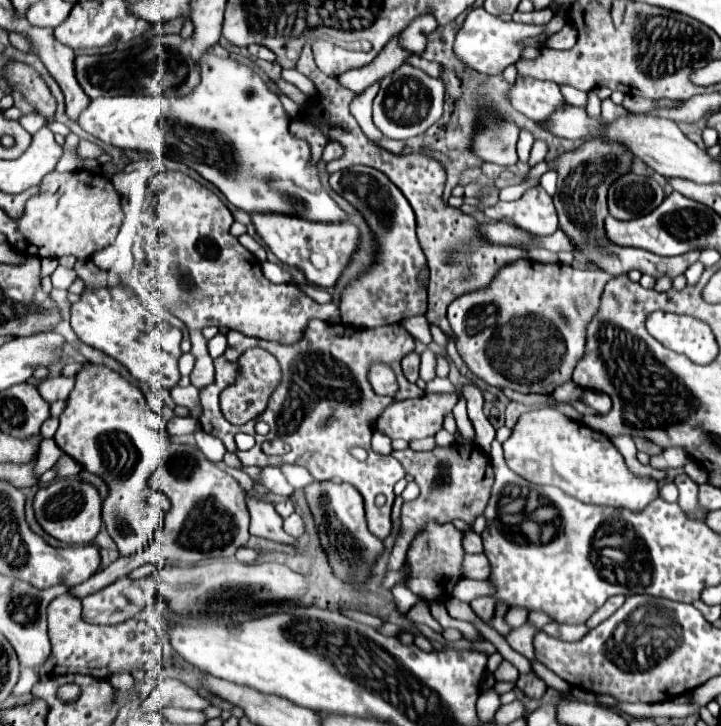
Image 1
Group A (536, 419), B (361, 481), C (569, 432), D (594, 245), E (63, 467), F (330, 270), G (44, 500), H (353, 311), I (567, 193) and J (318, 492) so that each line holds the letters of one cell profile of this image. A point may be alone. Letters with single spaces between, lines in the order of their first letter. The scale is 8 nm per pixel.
A C
B
D I
E
F
G
H
J

